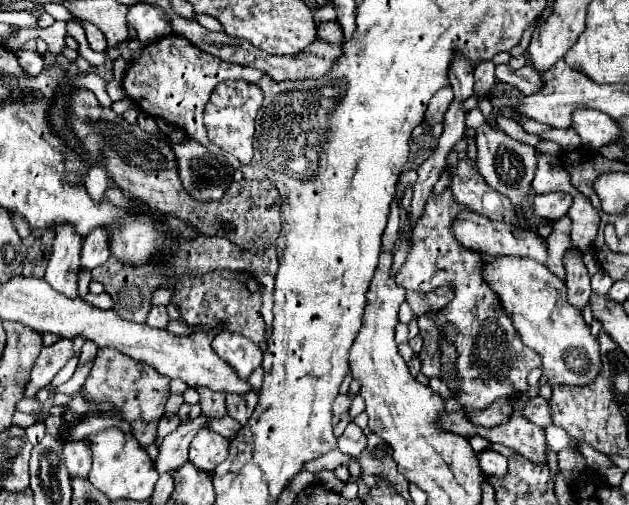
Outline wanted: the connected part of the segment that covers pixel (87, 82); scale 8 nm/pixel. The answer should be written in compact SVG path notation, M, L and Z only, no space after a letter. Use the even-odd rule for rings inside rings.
M96 74L81 75L75 80L68 79L67 84L92 91L104 107L111 107L113 103L106 91L104 79Z

